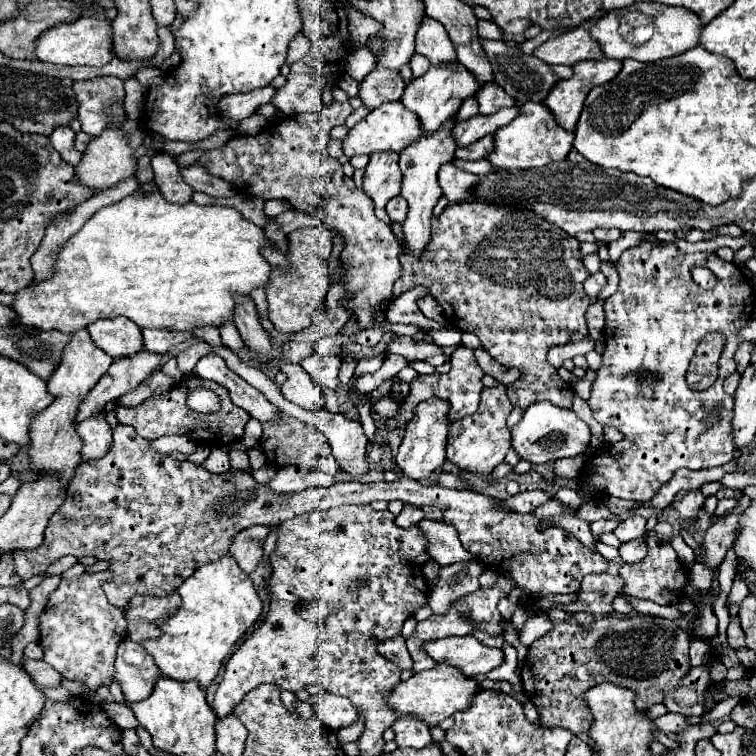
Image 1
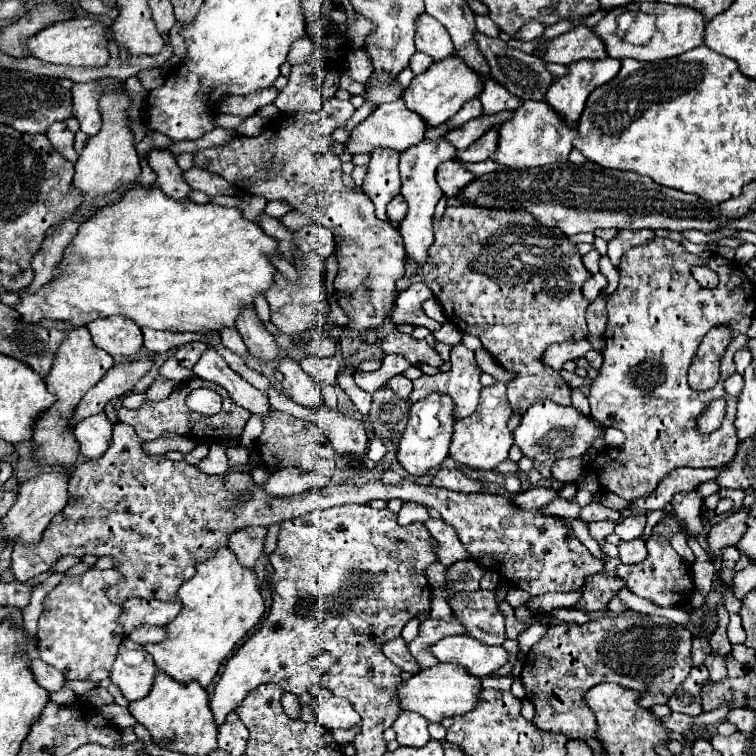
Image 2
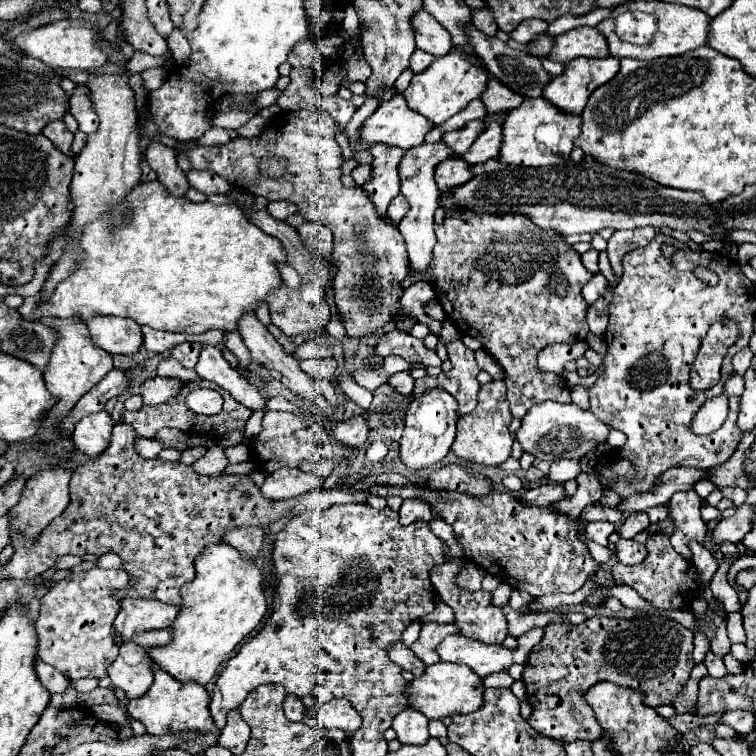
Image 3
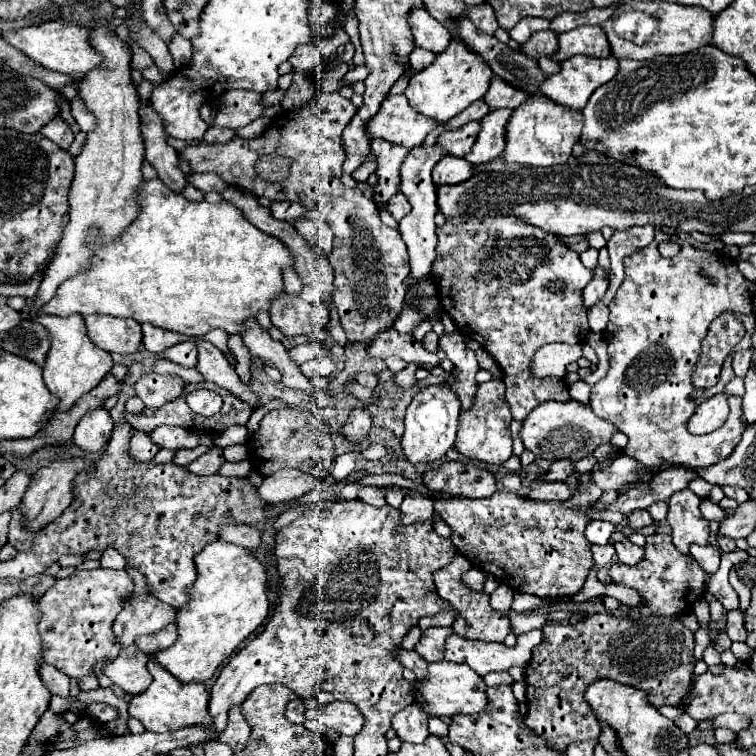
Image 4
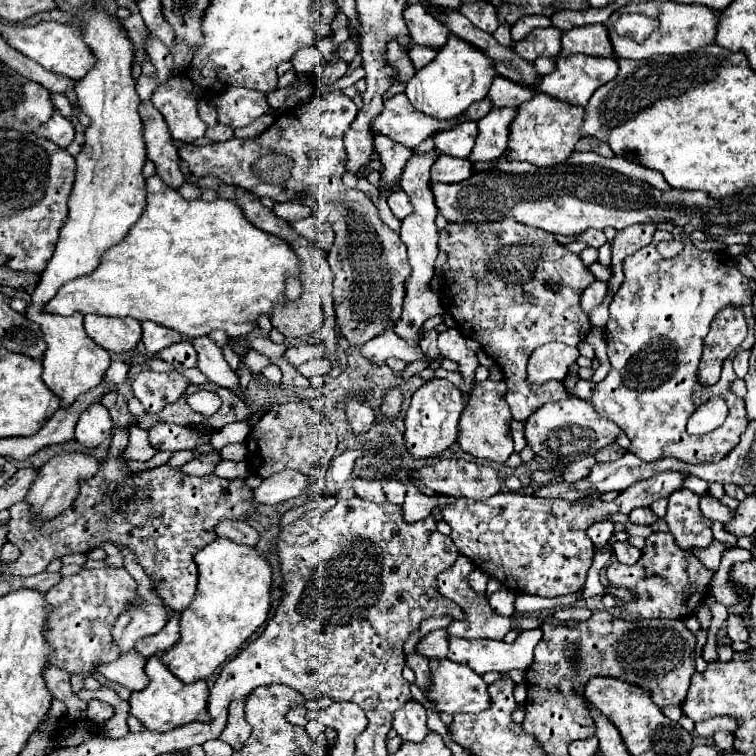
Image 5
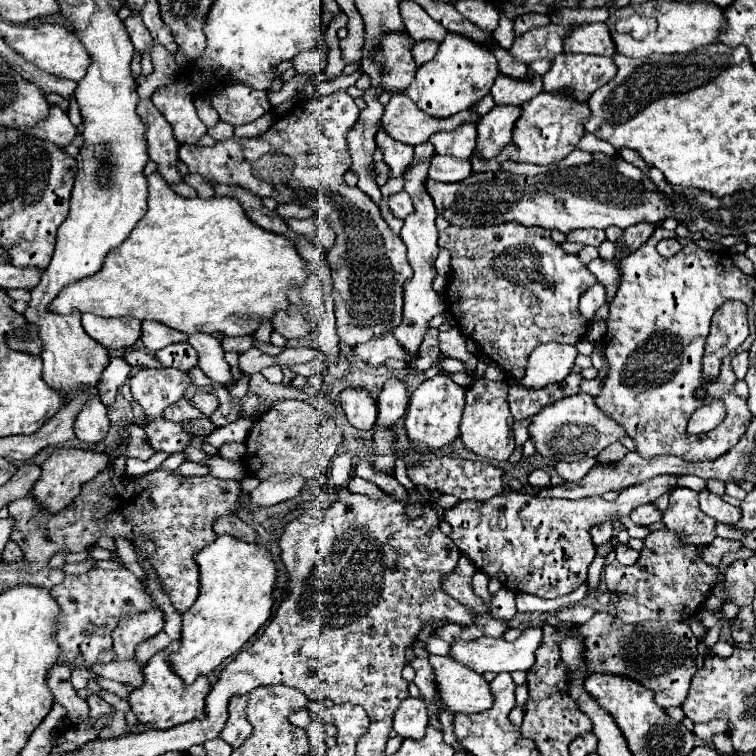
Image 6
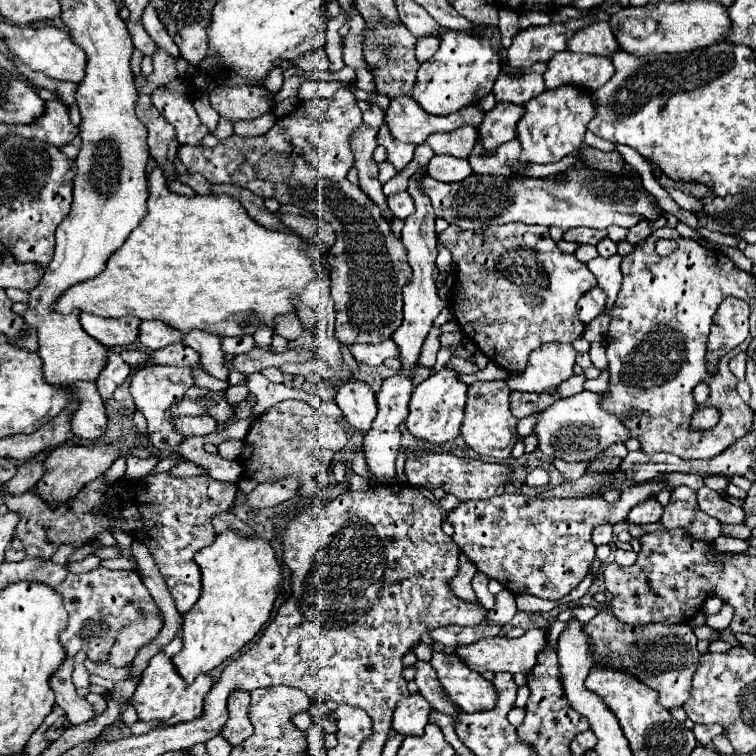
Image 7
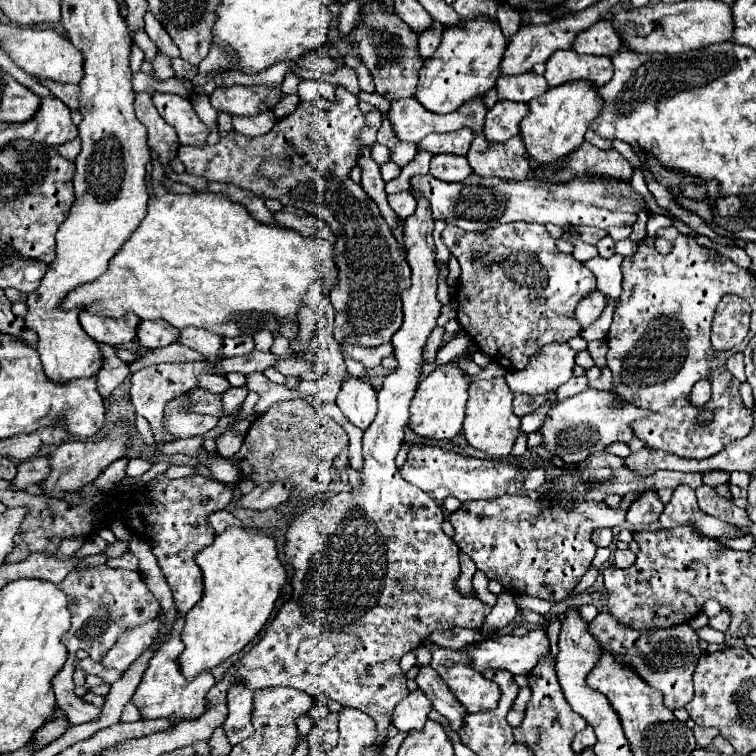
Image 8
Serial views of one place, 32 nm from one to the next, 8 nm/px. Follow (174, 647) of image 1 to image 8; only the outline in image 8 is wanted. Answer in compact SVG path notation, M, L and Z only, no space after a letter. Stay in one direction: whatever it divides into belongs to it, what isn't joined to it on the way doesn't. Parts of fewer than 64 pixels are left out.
M228 528L226 532L218 534L212 546L206 546L204 550L200 550L200 554L196 554L196 564L200 566L204 576L204 594L200 602L184 616L186 620L182 630L184 652L178 658L180 672L188 680L194 680L194 676L198 676L200 672L212 670L226 658L238 654L268 622L274 610L274 602L280 594L280 588L286 582L286 570L278 560L274 538L256 528Z

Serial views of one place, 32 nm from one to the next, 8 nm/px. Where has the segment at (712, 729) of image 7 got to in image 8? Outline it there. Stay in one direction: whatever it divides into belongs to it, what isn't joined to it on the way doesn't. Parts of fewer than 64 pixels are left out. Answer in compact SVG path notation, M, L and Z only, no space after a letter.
M694 726L694 736L700 748L708 748L712 744L712 738L718 736L718 728L702 728L702 726Z

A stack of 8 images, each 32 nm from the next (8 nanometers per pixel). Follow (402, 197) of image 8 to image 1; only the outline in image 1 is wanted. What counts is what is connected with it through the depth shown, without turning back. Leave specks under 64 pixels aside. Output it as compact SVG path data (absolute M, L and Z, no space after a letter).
M394 196L388 202L386 212L388 212L388 216L390 216L392 222L404 222L406 220L406 214L408 214L408 202L402 196Z

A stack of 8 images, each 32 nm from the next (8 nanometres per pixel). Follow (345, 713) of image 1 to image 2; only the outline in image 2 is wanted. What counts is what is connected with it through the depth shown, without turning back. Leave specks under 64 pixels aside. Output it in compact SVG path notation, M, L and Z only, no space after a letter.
M330 696L323 700L313 698L310 705L315 718L325 729L352 728L360 722L358 712L346 698L340 696Z

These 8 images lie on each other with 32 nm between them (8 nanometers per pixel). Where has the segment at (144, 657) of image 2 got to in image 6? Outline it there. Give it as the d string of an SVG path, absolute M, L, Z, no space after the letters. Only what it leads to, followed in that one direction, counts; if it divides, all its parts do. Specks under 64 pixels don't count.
M136 656L122 660L122 662L110 662L110 664L94 664L90 668L94 674L116 680L120 684L140 688L144 684L144 674L142 674L142 664L136 660Z

